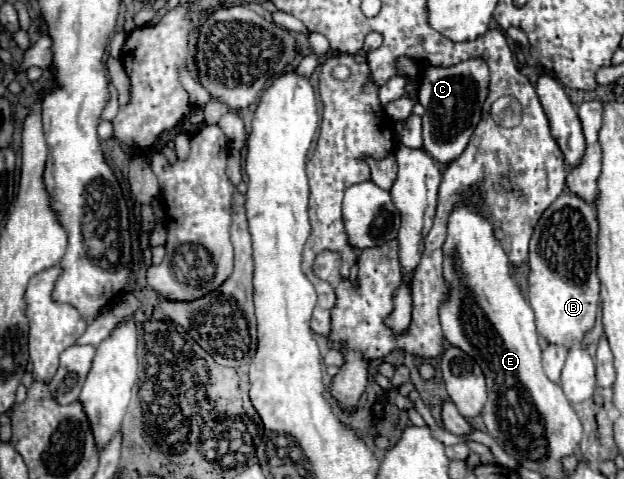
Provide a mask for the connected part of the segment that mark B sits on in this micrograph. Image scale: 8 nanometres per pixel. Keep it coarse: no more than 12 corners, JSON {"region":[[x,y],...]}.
{"region":[[562,193],[534,227],[528,301],[570,345],[600,297],[596,209]]}

